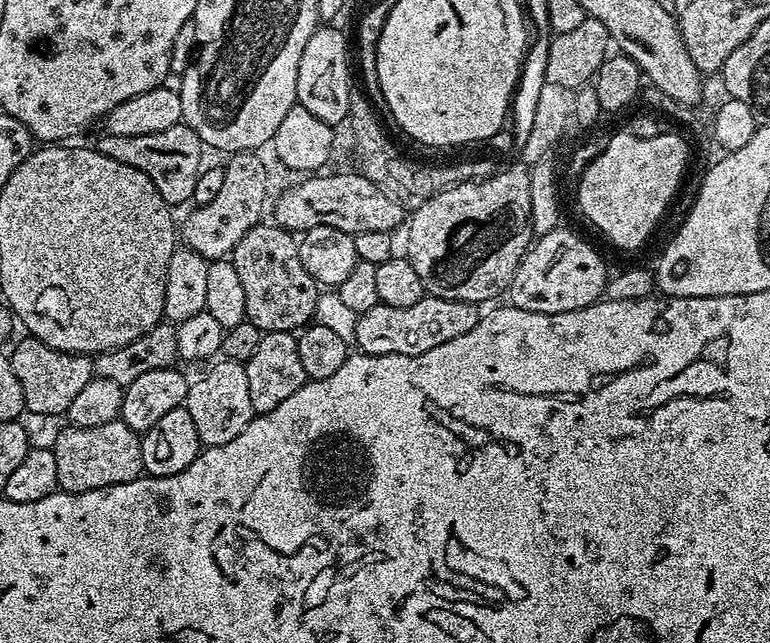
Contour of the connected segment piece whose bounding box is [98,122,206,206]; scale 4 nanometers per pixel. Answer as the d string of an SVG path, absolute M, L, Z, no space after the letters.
M181 122L170 126L170 130L161 130L159 134L142 134L138 138L122 138L121 136L101 135L98 151L114 158L114 162L122 162L126 166L134 166L134 170L142 170L150 182L162 194L162 198L170 206L189 203L194 194L194 186L198 186L198 178L205 167L204 152L206 145L200 135L187 124Z

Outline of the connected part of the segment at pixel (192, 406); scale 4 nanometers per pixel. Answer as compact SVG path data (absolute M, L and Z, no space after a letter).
M223 358L217 359L216 362L205 376L189 383L188 396L183 402L183 407L187 408L194 421L194 430L198 430L198 438L204 448L222 446L233 438L238 438L238 434L246 430L254 415L250 406L250 389L246 383L244 365Z

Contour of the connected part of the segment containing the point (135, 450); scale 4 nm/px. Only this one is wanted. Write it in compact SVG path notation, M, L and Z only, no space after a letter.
M118 419L114 422L106 422L102 426L90 426L89 428L67 427L57 434L56 444L51 445L54 462L58 462L59 491L85 492L140 479L144 472L142 450L140 449L141 437L134 430L130 430L130 426L126 426L123 420Z

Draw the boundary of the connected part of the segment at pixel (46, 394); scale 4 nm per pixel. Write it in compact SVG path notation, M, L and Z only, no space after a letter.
M23 338L10 348L14 374L22 386L24 407L36 416L56 416L67 413L70 402L93 378L92 356L78 352L63 352L46 346L38 339Z

